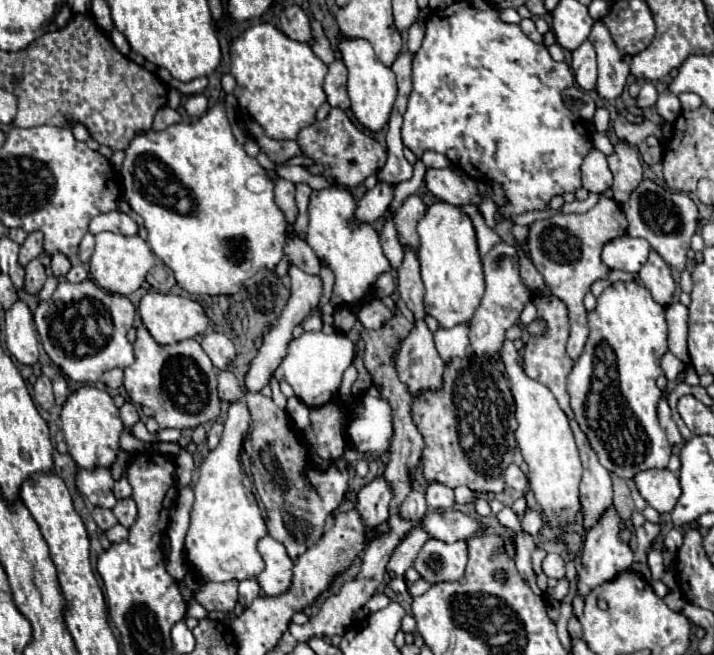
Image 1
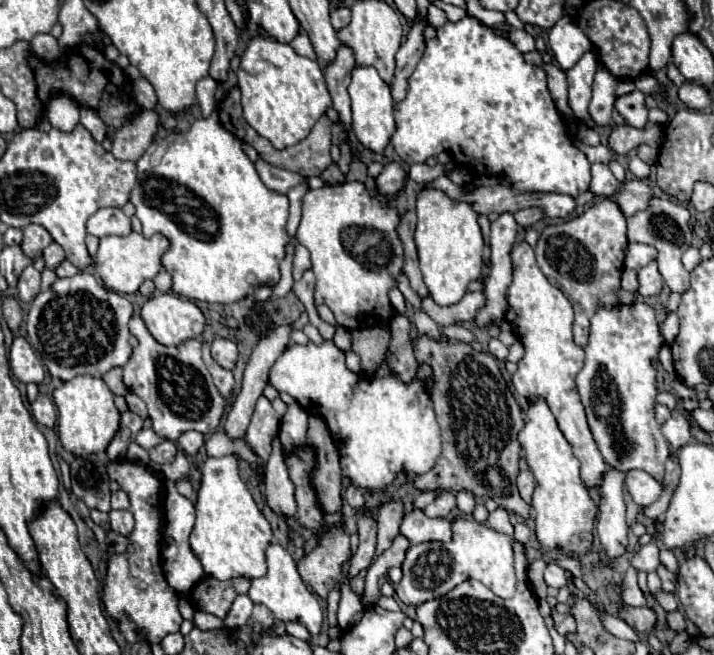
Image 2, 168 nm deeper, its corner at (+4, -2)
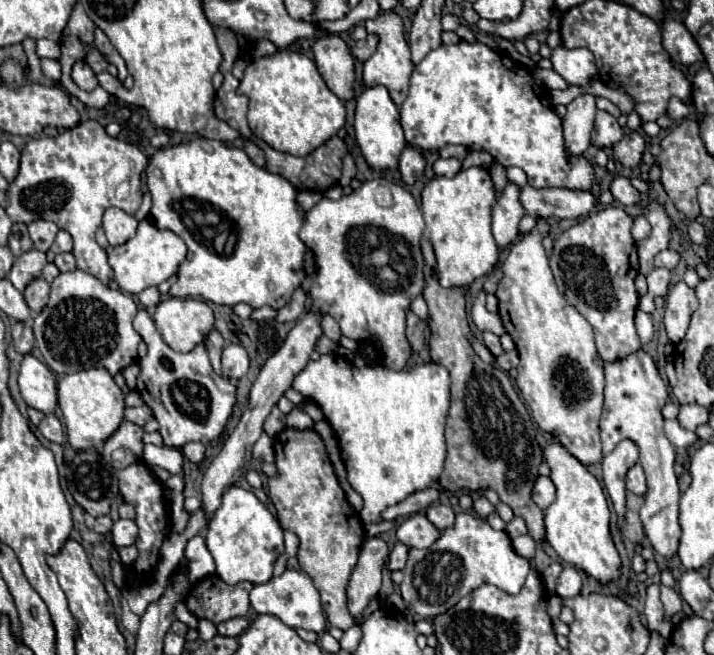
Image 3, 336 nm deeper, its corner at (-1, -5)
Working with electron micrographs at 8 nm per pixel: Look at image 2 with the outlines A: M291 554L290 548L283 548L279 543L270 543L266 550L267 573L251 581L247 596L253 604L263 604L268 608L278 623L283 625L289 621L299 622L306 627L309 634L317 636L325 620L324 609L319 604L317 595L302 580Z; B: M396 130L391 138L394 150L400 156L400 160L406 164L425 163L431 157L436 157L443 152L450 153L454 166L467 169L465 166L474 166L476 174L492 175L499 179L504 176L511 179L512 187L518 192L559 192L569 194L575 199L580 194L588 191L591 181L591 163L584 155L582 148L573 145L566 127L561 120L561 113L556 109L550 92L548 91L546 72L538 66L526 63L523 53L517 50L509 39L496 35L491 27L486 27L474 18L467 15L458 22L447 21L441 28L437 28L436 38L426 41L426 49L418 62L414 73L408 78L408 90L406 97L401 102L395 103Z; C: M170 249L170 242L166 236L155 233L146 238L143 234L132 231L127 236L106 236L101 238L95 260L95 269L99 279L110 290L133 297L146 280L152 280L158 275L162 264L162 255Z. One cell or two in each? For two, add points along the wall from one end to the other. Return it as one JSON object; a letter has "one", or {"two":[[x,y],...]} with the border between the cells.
{"A":"one","B":"one","C":"one"}

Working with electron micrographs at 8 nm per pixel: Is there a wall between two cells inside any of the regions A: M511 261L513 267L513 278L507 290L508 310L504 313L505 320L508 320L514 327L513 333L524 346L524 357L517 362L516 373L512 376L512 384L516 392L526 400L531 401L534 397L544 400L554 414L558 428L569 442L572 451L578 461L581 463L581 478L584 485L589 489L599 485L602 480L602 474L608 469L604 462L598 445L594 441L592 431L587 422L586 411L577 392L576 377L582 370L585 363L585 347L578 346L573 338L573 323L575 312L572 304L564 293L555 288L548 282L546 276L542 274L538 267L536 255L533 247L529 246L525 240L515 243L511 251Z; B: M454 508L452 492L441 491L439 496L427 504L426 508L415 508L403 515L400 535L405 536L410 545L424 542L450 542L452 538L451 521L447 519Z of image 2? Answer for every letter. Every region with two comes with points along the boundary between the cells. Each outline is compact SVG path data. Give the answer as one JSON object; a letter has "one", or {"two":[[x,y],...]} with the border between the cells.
{"A":"one","B":{"two":[[423,509],[430,517],[446,518]]}}

